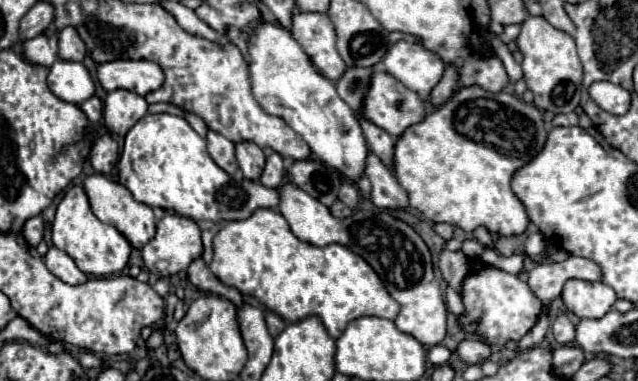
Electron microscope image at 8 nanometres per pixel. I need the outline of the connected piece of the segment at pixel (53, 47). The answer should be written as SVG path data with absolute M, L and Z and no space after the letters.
M39 35L31 41L23 43L23 53L27 57L27 61L35 61L37 65L47 65L51 67L57 61L57 39L59 35Z

